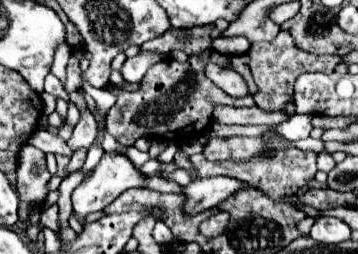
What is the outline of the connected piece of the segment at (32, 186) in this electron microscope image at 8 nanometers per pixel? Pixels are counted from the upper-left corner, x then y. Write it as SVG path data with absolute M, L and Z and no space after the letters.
M26 143L18 153L18 169L16 169L16 189L20 193L20 219L26 221L32 213L36 201L44 201L48 195L46 179L50 173L46 169L46 159L40 149Z

